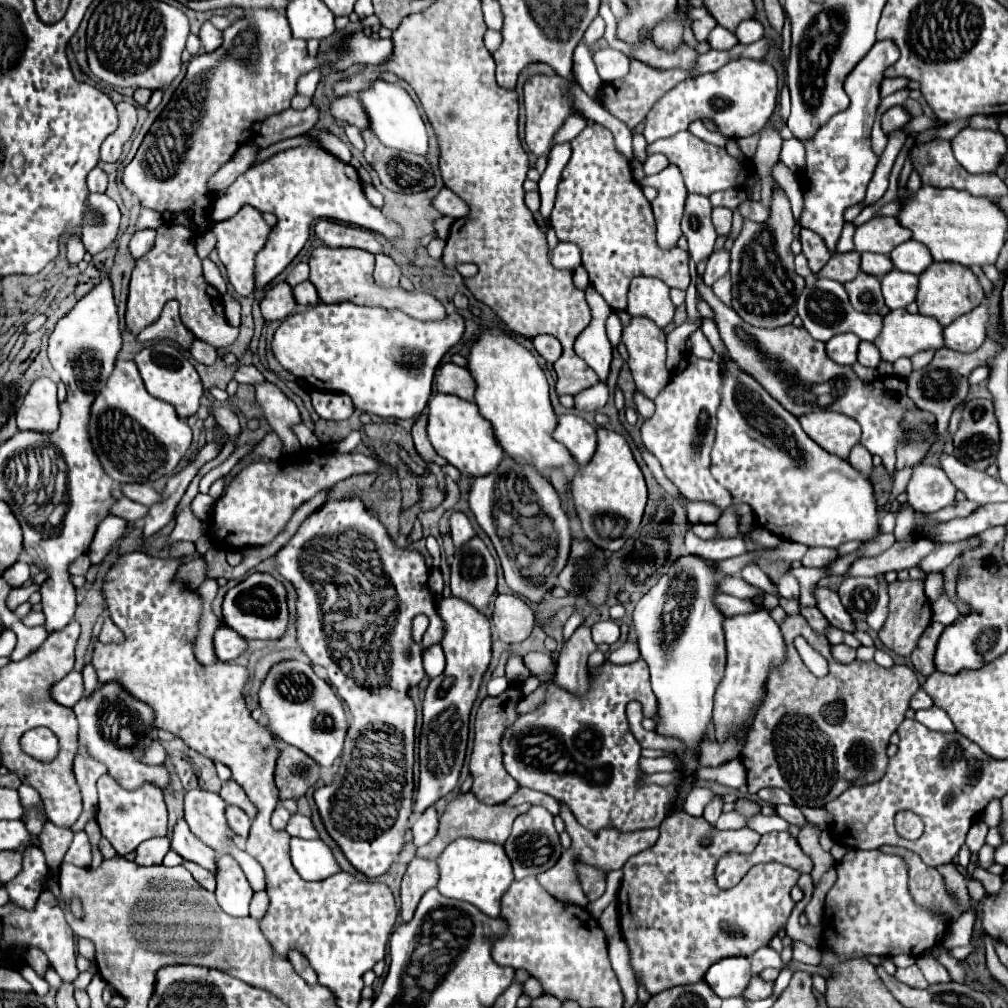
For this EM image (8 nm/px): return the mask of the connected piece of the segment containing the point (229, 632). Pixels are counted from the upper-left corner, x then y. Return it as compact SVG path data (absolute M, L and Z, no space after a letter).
M218 628L214 632L214 652L220 662L230 662L246 650L246 640L238 636L232 628Z

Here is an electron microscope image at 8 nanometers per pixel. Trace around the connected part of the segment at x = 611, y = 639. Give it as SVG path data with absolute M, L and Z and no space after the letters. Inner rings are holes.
M614 620L598 622L591 627L592 639L596 644L614 644L620 638L620 626Z

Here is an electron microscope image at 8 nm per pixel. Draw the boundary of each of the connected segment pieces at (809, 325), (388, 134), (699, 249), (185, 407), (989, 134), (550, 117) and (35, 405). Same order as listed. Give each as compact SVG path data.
M814 278L810 284L806 284L802 296L798 296L798 312L802 318L802 326L810 332L810 336L824 343L842 332L854 332L862 340L874 340L882 330L880 314L862 314L854 310L844 286L826 278Z
M376 80L370 90L360 92L360 102L370 116L370 128L374 130L374 134L380 138L382 144L396 148L400 152L412 152L412 154L420 154L420 156L428 154L426 126L420 118L416 104L412 102L412 98L408 96L408 92L404 88L390 84L386 80Z
M688 194L684 216L682 216L682 232L688 240L688 248L696 264L712 254L718 236L710 220L710 212L712 212L712 204L706 196Z
M158 342L154 346L142 348L134 356L134 362L136 362L138 370L140 370L140 376L142 376L144 384L146 384L146 390L154 398L172 404L176 414L180 416L180 420L188 420L192 414L196 414L196 410L200 406L200 398L204 394L204 386L200 382L198 372L192 366L192 362L178 348L174 348L170 344L164 344L164 342Z
M964 128L952 140L954 158L972 174L996 172L1006 154L1006 138L996 130Z
M534 76L524 86L524 108L526 108L526 144L536 156L550 154L550 140L570 116L570 100L566 98L566 82L558 76Z
M38 378L28 394L24 396L22 406L16 412L18 430L32 432L54 432L60 422L60 404L56 398L58 384L52 378Z

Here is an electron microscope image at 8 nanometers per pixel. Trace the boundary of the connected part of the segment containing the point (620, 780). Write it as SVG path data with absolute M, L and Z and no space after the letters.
M640 658L638 662L634 664L626 664L626 666L616 666L612 662L604 662L602 666L596 668L596 672L592 674L590 672L590 688L584 696L574 696L572 692L568 692L566 688L554 684L554 682L548 682L546 686L546 698L544 702L528 712L528 714L520 714L518 720L514 720L514 724L510 728L506 728L506 732L502 734L502 760L504 760L504 768L506 772L518 782L518 786L522 788L530 788L530 790L538 790L538 792L544 792L552 798L556 798L558 802L564 802L570 812L574 814L574 818L588 830L602 830L606 826L612 826L612 828L618 828L620 832L636 832L636 830L644 830L644 828L658 828L662 824L662 820L666 818L666 804L670 802L670 790L664 788L664 786L656 786L656 784L640 784L640 778L644 776L644 772L640 770L640 744L638 740L632 736L630 732L630 726L628 726L628 720L626 720L626 704L630 700L638 700L642 704L642 712L646 718L656 718L658 716L658 700L650 688L650 676L648 676L648 664Z

